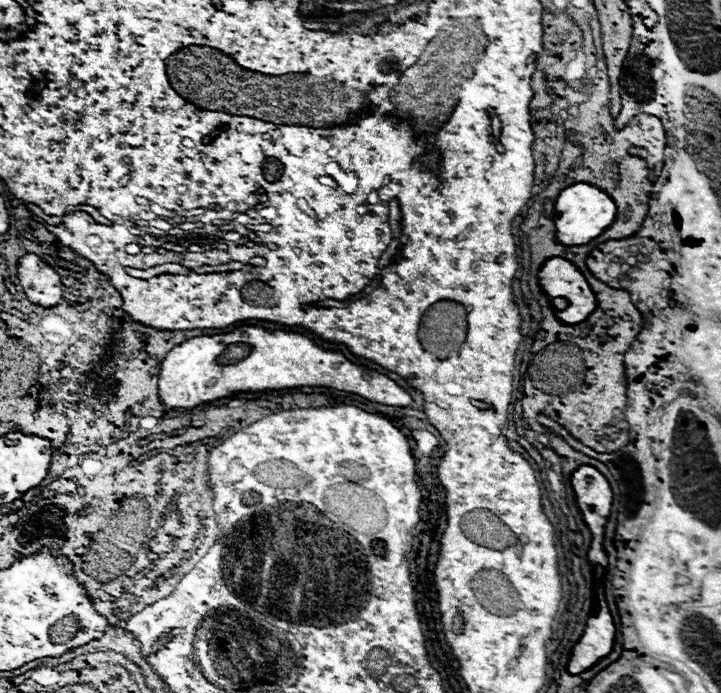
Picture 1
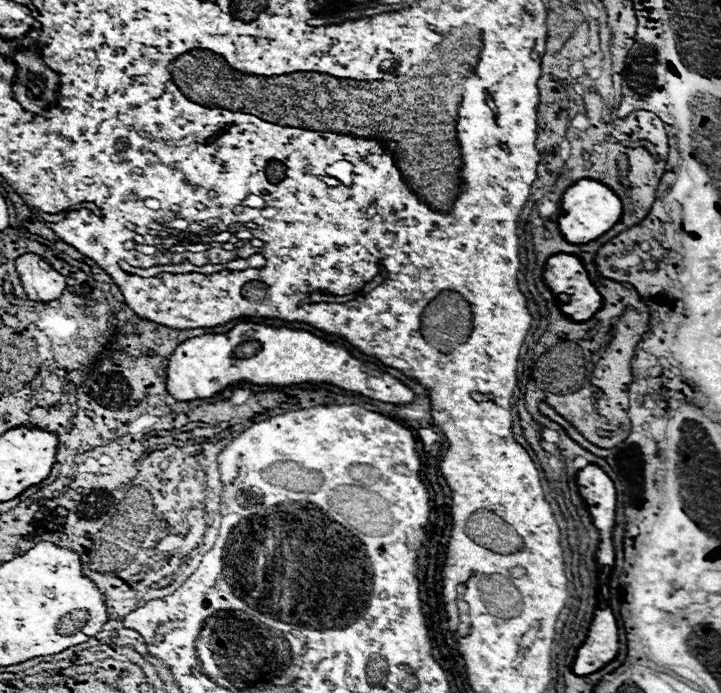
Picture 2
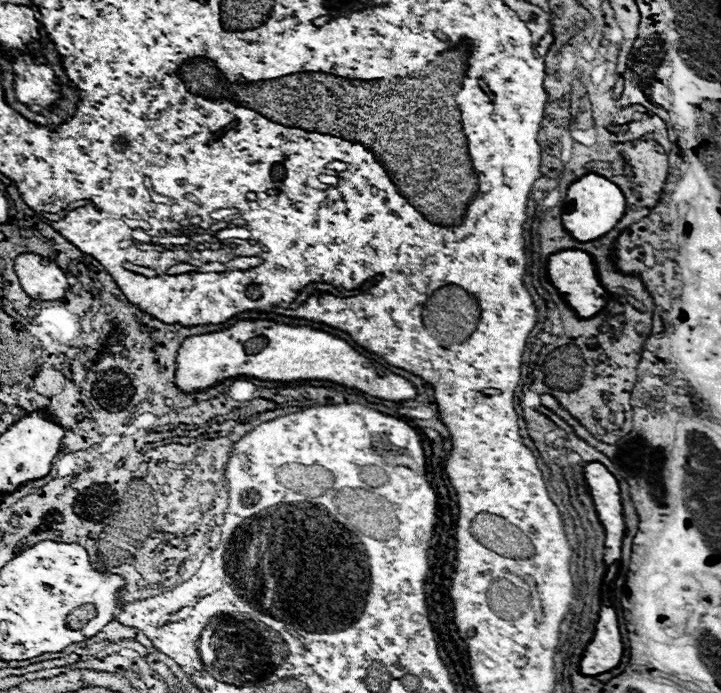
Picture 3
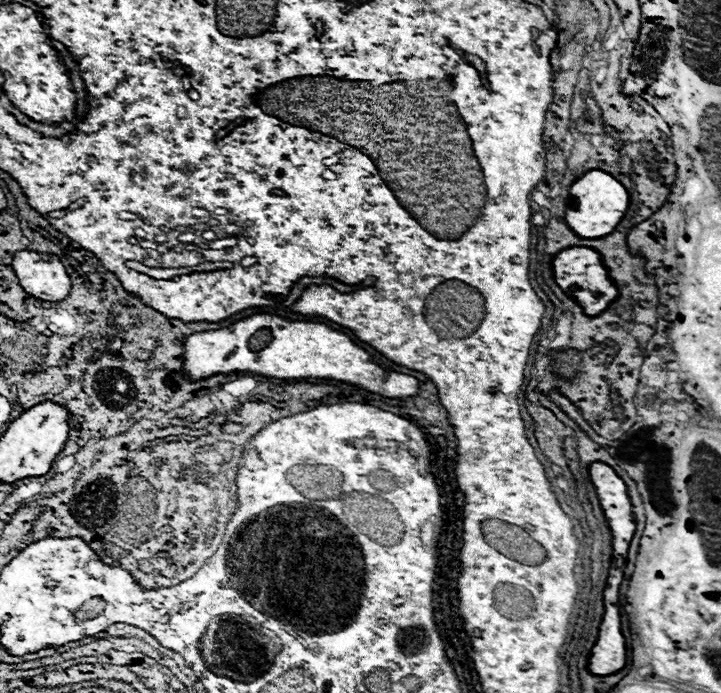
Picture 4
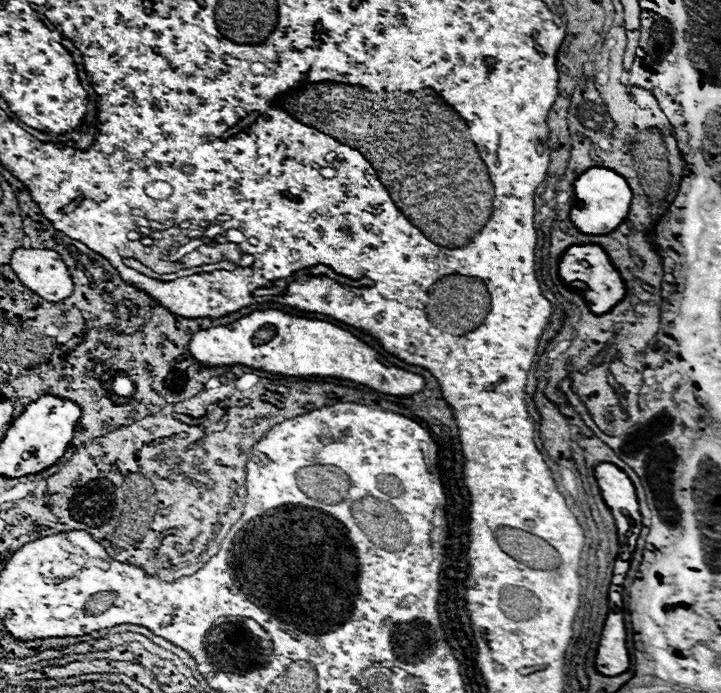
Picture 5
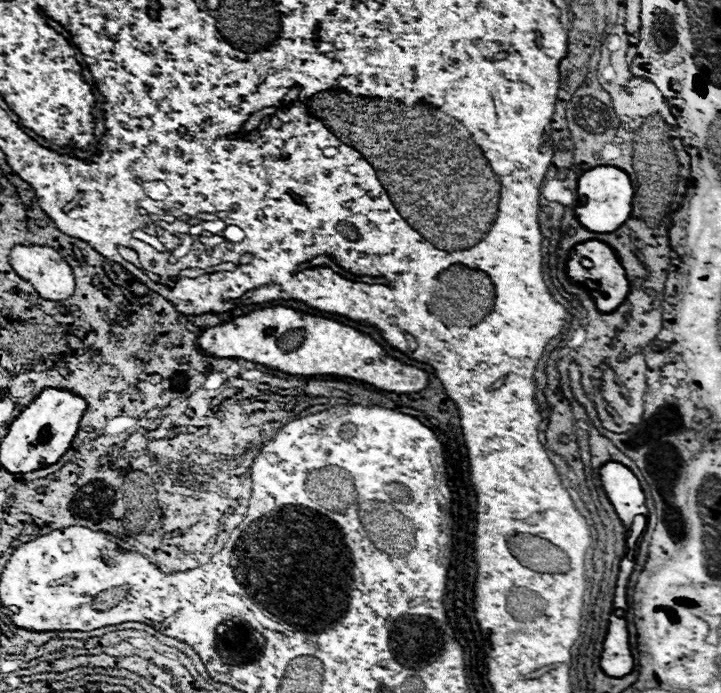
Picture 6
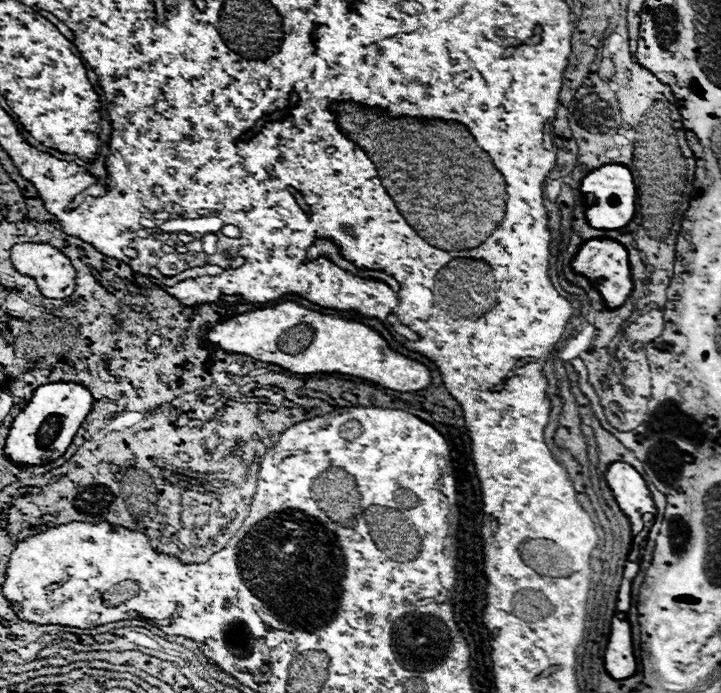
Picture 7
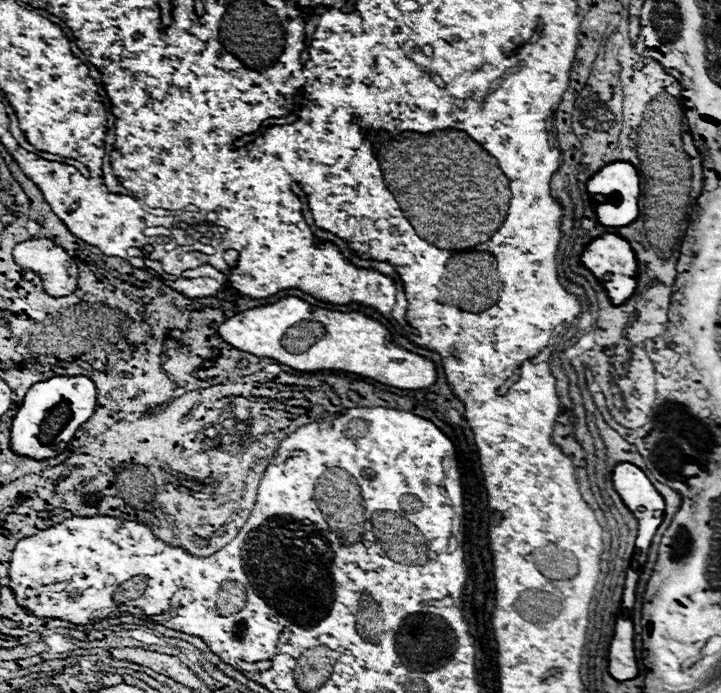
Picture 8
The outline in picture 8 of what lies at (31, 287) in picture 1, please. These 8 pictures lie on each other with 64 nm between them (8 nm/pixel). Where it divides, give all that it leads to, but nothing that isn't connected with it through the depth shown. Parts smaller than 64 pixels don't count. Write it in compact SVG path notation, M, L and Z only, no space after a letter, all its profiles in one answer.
M26 240L14 246L14 262L22 270L40 274L44 292L54 298L70 296L76 290L78 268L74 260L52 240Z

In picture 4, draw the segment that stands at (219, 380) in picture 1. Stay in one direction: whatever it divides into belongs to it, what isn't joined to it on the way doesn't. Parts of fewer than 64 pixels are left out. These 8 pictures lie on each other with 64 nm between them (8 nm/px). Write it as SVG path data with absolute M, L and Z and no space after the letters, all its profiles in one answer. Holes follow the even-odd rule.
M254 314L240 322L230 324L228 328L212 332L196 332L184 342L184 364L182 374L192 380L206 380L212 374L260 374L268 378L296 380L296 378L328 378L360 386L368 392L380 394L384 398L408 398L418 394L418 380L398 372L386 372L370 360L370 354L358 348L346 334L332 330L330 326L316 322L298 322L286 320L274 314ZM268 330L272 340L260 352L248 348L248 340L258 332Z

